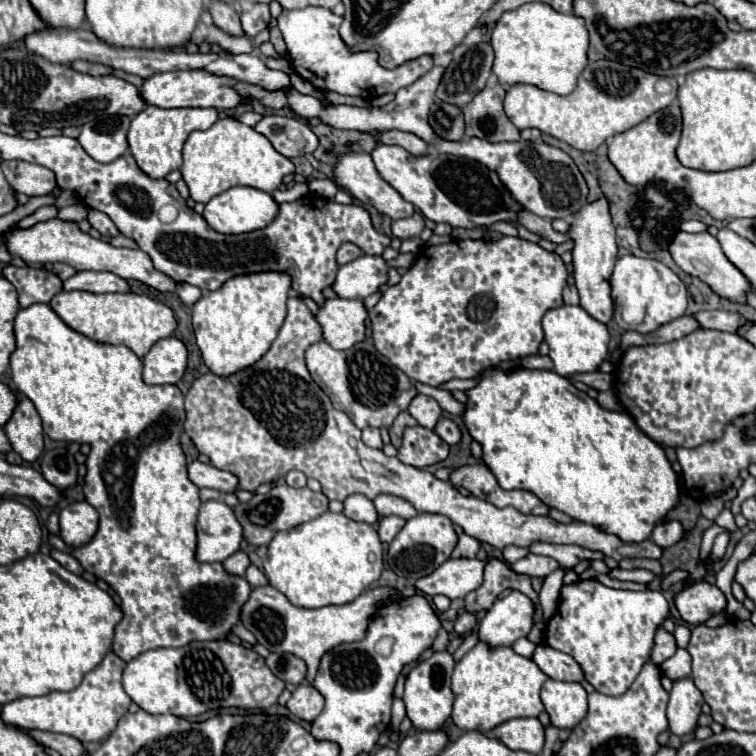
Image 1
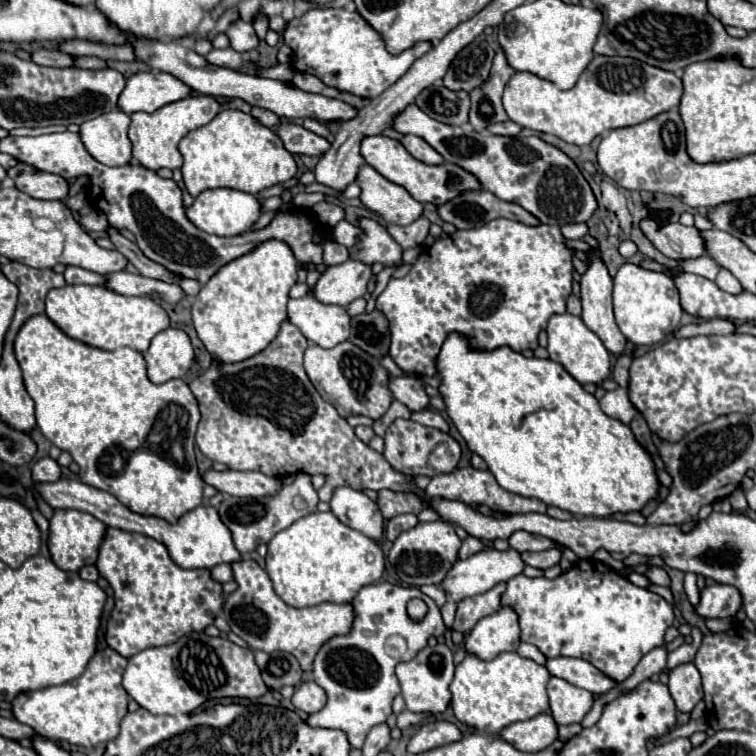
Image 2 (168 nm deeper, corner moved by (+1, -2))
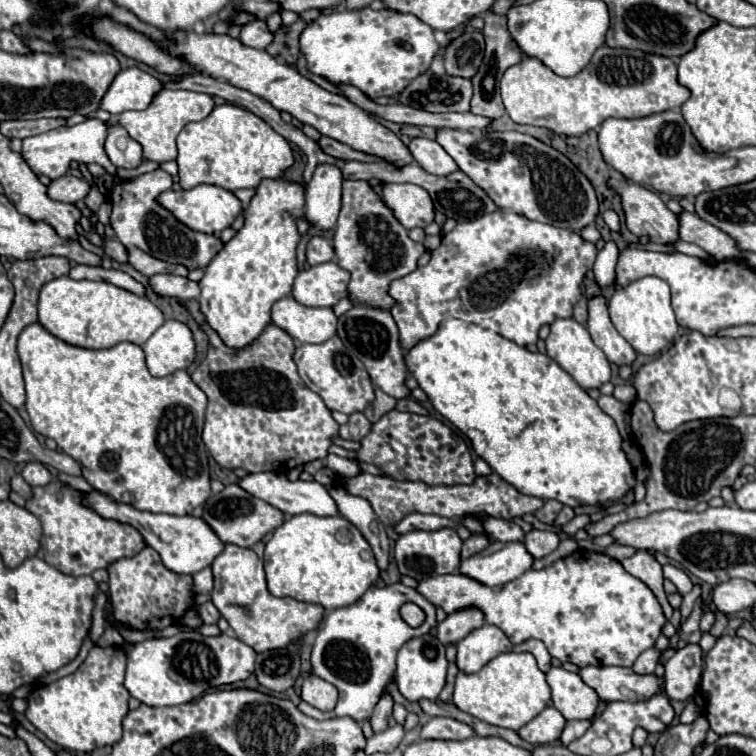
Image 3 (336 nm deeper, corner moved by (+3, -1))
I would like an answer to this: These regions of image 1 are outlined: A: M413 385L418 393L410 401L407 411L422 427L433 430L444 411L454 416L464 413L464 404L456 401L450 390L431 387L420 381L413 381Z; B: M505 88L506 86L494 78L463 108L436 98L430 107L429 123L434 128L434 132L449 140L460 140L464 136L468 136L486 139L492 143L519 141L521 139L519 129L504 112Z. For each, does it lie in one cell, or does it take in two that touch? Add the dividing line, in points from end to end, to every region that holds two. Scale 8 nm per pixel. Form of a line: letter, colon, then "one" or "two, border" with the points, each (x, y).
A: two, border (418, 393), (421, 392), (431, 396), (443, 411)
B: two, border (462, 108), (464, 122), (465, 135)

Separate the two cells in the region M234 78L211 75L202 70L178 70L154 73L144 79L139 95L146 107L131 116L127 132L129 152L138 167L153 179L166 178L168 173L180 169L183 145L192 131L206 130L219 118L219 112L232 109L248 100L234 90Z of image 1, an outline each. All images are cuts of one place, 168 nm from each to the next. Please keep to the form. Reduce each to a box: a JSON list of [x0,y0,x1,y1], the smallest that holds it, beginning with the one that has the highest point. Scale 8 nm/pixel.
[[139,70,248,112],[127,105,219,179]]

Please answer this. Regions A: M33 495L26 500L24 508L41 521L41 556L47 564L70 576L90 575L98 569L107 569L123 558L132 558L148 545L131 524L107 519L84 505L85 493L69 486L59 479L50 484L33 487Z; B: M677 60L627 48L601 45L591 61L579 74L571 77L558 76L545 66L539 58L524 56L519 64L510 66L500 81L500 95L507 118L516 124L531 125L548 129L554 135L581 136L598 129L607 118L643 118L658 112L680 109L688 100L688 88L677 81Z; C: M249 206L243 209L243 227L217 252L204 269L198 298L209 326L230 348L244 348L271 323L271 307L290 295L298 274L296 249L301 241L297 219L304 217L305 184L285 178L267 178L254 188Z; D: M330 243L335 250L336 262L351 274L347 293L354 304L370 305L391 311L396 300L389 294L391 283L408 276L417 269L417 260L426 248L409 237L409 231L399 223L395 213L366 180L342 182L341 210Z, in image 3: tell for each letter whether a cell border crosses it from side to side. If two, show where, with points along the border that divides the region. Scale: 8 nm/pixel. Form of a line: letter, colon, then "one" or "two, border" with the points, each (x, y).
A: one
B: one
C: one
D: one

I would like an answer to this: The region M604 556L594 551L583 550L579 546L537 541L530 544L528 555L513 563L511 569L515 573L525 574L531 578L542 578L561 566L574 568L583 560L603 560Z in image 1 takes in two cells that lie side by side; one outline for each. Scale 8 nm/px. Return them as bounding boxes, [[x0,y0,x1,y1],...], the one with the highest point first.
[[529,541,605,568],[511,553,561,578]]

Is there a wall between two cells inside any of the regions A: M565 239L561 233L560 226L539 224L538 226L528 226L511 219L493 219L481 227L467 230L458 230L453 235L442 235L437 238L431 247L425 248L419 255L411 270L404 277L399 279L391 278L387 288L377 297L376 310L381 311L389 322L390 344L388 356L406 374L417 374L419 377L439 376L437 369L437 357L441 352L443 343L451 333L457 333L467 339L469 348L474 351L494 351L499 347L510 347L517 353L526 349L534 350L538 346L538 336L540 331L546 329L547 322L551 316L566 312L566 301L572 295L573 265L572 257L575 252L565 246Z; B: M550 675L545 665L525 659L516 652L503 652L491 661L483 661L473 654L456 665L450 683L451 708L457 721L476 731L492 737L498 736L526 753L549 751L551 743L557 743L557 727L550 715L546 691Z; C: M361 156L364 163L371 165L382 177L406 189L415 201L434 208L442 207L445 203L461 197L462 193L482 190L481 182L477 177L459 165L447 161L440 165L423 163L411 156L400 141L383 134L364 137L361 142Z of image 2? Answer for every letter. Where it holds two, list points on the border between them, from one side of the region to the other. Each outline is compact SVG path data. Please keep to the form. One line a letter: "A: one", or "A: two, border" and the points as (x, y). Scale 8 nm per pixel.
A: one
B: two, border (548, 713), (541, 712), (530, 718), (511, 722), (498, 735)
C: one

